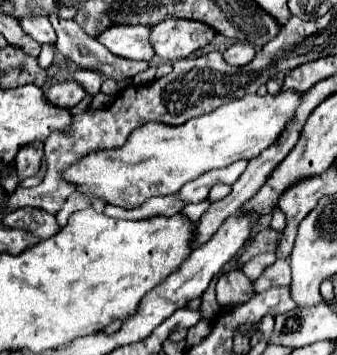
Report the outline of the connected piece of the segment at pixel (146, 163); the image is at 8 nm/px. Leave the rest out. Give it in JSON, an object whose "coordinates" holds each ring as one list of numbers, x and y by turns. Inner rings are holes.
{"coordinates":[[281,91,277,97,273,97,273,95,265,95,265,97,243,95,241,99,221,105,219,109,211,111,209,115,193,117,187,123,177,125,177,127,165,125,165,123,145,123,145,127,139,127,137,131,133,131,129,135,125,145,121,145,117,149,101,149,101,151,93,151,89,155,85,155,85,159,81,159,77,165,63,171,63,179,67,183,75,185,75,189,83,195,103,199,105,203,113,203,117,207,139,207,149,197,157,197,157,195,163,197,163,195,177,193,185,183,197,179,205,171,227,167,229,163,239,161,239,159,249,161,255,155,259,155,261,151,265,151,271,143,277,141,277,137,281,135,285,125,293,119,299,99,301,99,301,93,295,93,295,91]]}

